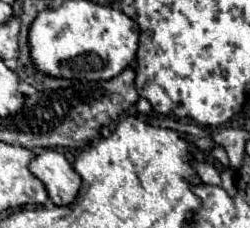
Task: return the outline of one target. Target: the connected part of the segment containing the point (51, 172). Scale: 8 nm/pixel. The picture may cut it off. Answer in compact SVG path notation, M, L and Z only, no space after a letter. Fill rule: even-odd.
M41 150L29 168L45 184L53 204L69 206L77 200L81 176L73 170L73 164L69 164L61 152Z

